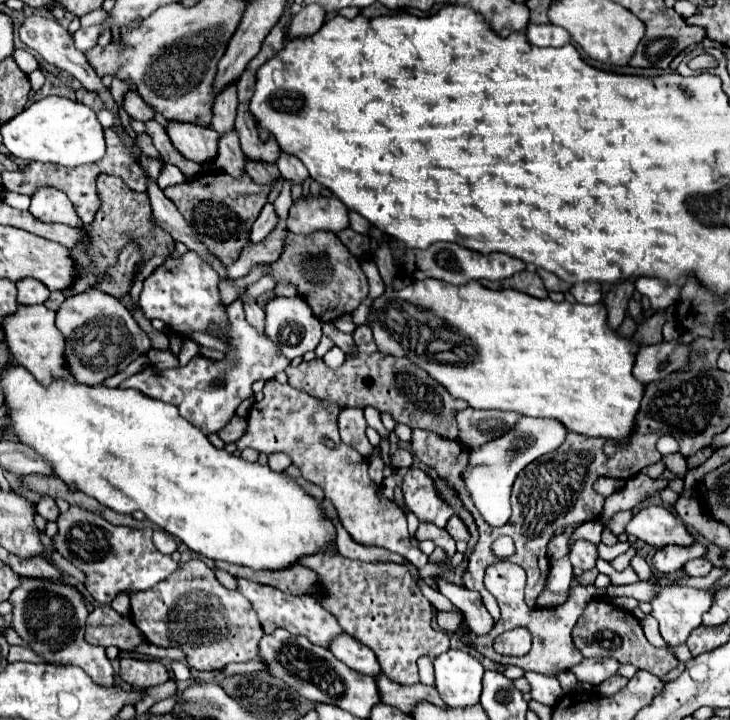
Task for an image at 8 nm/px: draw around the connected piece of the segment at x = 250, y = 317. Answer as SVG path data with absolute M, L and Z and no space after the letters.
M244 292L240 294L240 298L242 298L244 306L246 306L246 320L248 320L248 324L252 324L258 332L264 334L264 310L254 300L250 300Z

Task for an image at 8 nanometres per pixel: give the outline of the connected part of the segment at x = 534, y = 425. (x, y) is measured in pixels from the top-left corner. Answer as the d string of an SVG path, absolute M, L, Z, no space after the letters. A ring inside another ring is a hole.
M520 418L520 422L502 438L492 440L480 448L470 450L470 466L464 472L466 486L474 498L476 508L482 512L490 526L502 526L510 518L510 488L518 472L540 458L542 454L554 452L566 438L566 428L558 420L550 418Z

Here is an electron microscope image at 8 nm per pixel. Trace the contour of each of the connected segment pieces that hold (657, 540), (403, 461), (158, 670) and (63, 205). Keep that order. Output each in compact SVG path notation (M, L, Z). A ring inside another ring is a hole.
M664 506L642 508L638 514L632 516L632 520L628 522L624 532L632 534L656 548L668 546L668 544L688 546L694 542L694 538L686 530L684 522L680 518L676 518L672 512L668 512Z
M400 448L396 454L392 454L392 466L394 468L410 468L412 466L412 454L404 448Z
M122 658L120 660L120 678L124 682L128 682L132 688L142 690L142 688L164 684L170 676L162 662Z
M38 188L38 192L32 196L30 212L42 222L62 222L72 228L82 224L68 196L64 192L58 192L58 188Z

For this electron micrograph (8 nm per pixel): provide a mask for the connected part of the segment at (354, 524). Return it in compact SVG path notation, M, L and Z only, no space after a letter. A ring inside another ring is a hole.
M270 380L264 386L264 398L260 402L254 402L248 412L248 428L244 436L234 444L238 450L254 448L264 454L288 454L292 458L292 464L300 468L302 476L324 490L324 498L334 504L346 532L358 544L382 546L406 556L416 568L422 568L428 562L428 556L412 542L412 536L406 528L406 516L394 502L386 500L382 496L382 490L370 480L368 458L340 440L336 426L338 412L338 404L326 406L322 400L300 392L290 384L278 384L276 380ZM324 436L330 436L336 442L336 448L326 448L322 444Z

